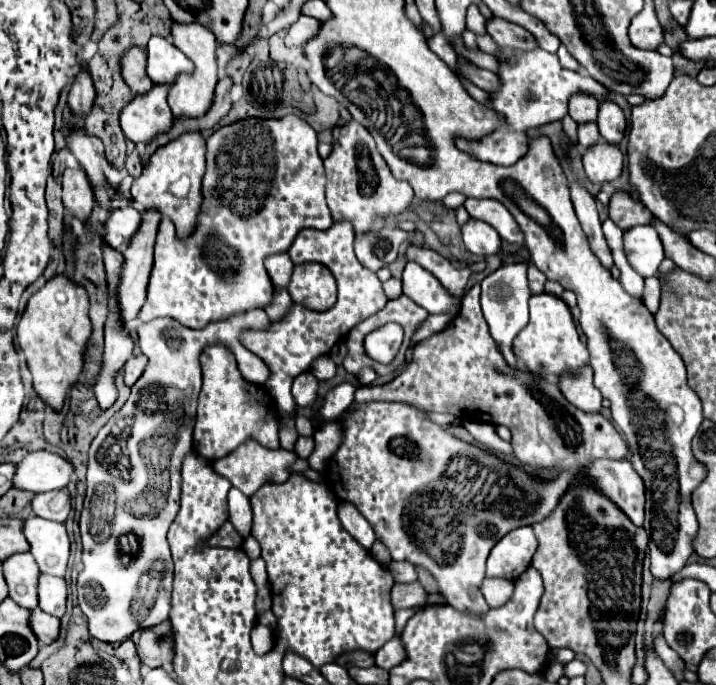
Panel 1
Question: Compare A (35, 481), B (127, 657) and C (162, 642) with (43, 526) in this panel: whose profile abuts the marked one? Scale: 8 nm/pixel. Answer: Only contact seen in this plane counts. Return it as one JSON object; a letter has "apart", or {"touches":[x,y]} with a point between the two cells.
{"A":"apart","B":"apart","C":"apart"}

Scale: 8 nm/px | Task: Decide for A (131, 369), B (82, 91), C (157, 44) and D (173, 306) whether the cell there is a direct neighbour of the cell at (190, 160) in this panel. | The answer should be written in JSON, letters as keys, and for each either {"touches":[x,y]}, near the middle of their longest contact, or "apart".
{"A":"apart","B":"apart","C":"apart","D":{"touches":[201,202]}}

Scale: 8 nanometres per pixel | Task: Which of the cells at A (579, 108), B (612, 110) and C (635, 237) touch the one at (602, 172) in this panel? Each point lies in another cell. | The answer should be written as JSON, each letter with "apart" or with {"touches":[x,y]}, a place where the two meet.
{"A":"apart","B":{"touches":[609,142]},"C":"apart"}

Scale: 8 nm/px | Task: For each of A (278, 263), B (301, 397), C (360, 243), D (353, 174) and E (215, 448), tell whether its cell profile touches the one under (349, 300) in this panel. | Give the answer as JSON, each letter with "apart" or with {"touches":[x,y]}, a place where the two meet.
{"A":{"touches":[290,258]},"B":{"touches":[291,386]},"C":{"touches":[359,260]},"D":{"touches":[350,222]},"E":{"touches":[272,400]}}

